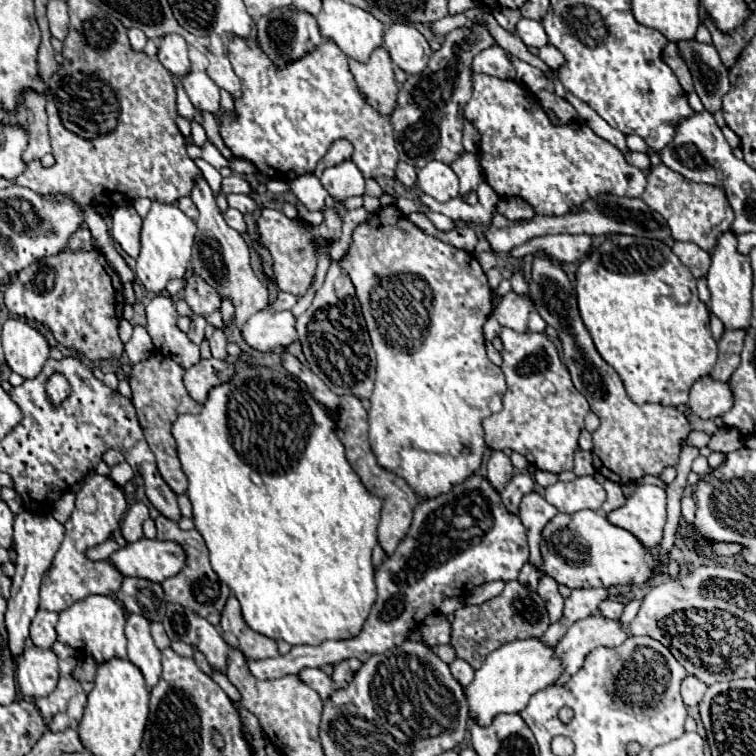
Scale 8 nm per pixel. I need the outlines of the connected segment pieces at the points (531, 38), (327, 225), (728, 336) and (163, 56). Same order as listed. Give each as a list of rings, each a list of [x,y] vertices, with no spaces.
[[[521,17],[519,23],[517,23],[517,29],[515,33],[521,37],[521,41],[529,47],[545,47],[547,45],[547,35],[545,35],[545,29],[539,21],[535,19],[525,19]]]
[[[263,209],[261,217],[257,219],[257,241],[269,249],[273,257],[273,269],[277,277],[277,285],[281,291],[289,291],[295,295],[305,295],[311,285],[317,267],[317,241],[315,237],[321,235],[325,241],[337,241],[341,237],[341,217],[335,209],[325,211],[325,223],[319,227],[305,225],[299,219],[287,219],[277,209]]]
[[[725,329],[725,335],[719,343],[719,361],[717,361],[715,369],[711,371],[711,377],[715,381],[727,383],[729,377],[733,375],[733,371],[739,367],[743,337],[745,337],[745,331],[727,331]]]
[[[167,35],[161,39],[159,47],[159,63],[171,73],[171,75],[187,75],[191,71],[191,63],[187,57],[187,43],[179,35]]]

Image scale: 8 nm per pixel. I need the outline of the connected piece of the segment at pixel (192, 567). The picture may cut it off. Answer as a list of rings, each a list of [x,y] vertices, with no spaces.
[[[159,515],[155,519],[155,525],[157,525],[157,541],[175,541],[183,547],[183,551],[187,551],[187,561],[185,561],[185,567],[183,571],[179,571],[179,575],[173,575],[169,579],[165,579],[161,583],[163,591],[165,591],[165,599],[169,603],[179,603],[191,611],[195,611],[199,617],[207,619],[211,625],[219,625],[219,617],[221,617],[221,611],[223,611],[223,605],[229,597],[229,587],[225,583],[221,583],[215,575],[215,571],[211,569],[209,565],[209,551],[207,551],[207,545],[201,537],[199,531],[183,531],[179,529],[177,523],[173,523],[171,519]]]

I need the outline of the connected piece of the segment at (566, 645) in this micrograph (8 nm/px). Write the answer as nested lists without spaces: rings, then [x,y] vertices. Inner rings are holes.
[[[591,615],[569,627],[565,637],[555,645],[555,657],[563,663],[563,675],[553,685],[563,685],[583,667],[585,655],[595,647],[617,647],[627,639],[619,621]]]

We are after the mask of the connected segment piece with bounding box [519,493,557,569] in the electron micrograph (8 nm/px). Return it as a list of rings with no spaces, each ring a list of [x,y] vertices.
[[[529,493],[523,497],[521,507],[519,507],[519,519],[525,525],[527,531],[527,541],[531,549],[529,563],[533,567],[543,567],[543,559],[539,553],[539,543],[541,543],[541,531],[557,515],[557,507],[547,503],[539,493]]]

